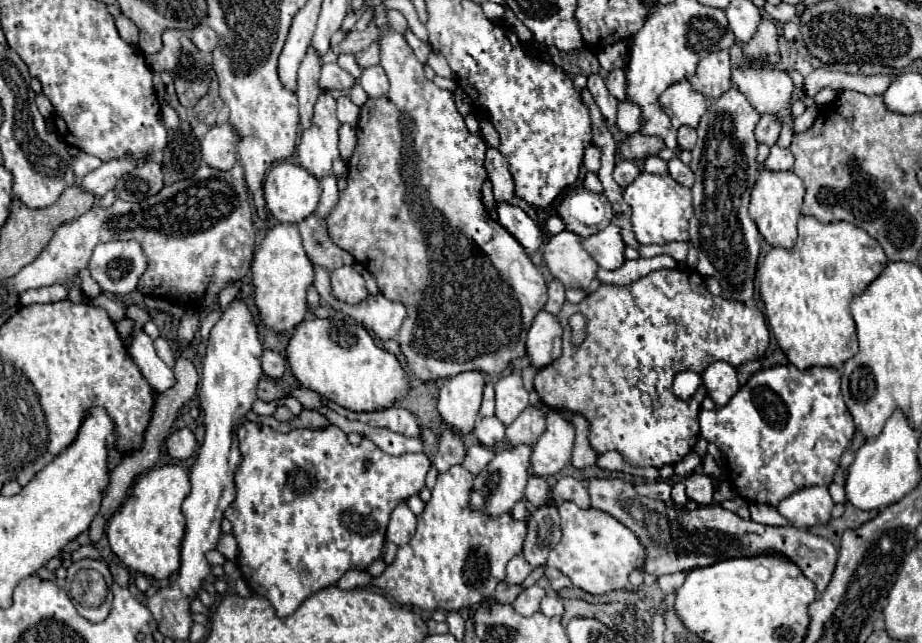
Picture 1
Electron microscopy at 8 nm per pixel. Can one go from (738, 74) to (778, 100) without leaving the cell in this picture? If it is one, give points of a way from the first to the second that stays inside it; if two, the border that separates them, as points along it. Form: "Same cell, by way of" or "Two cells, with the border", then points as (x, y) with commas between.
Same cell, by way of (766, 97)

